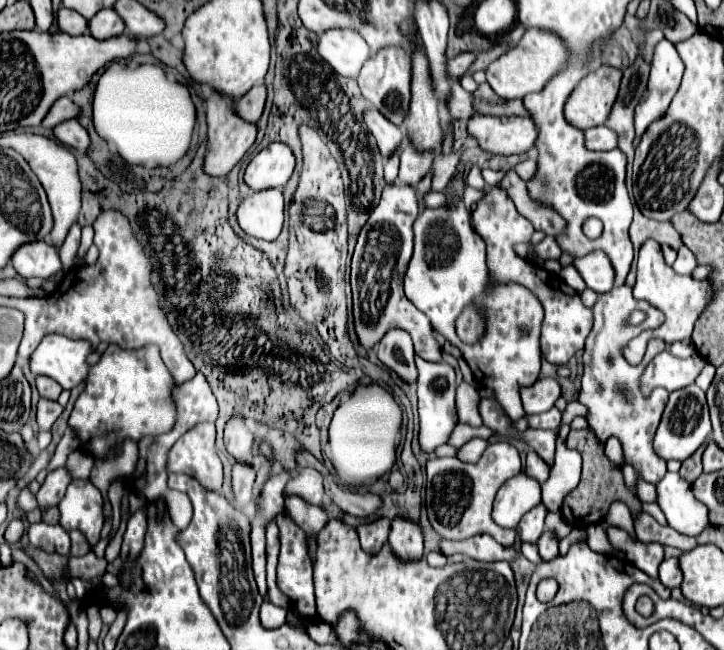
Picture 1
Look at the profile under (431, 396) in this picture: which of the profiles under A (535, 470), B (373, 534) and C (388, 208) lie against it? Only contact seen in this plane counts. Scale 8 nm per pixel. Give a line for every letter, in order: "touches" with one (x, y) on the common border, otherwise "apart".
A: apart
B: apart
C: touches (429, 360)

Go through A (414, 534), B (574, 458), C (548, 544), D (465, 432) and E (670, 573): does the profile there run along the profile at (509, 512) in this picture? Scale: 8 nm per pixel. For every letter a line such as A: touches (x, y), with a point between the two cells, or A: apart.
A: apart
B: touches (540, 492)
C: apart
D: apart
E: apart

